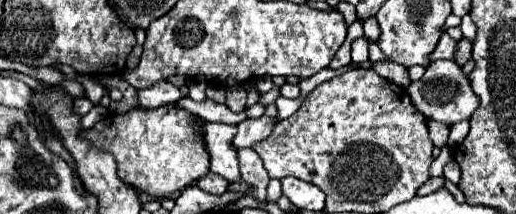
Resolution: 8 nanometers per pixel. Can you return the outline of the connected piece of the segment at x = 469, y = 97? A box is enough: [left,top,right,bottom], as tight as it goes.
[408,60,478,124]

